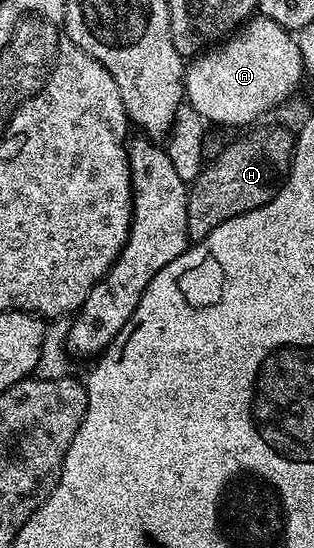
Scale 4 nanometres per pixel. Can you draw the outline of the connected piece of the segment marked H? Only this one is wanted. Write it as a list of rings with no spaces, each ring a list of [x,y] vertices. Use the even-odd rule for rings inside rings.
[[[276,124],[270,125],[269,128],[255,128],[256,127],[253,127],[251,130],[248,130],[253,130],[253,132],[248,132],[245,136],[238,137],[237,140],[225,150],[225,152],[218,153],[213,160],[211,157],[211,159],[205,163],[204,167],[200,169],[200,173],[197,174],[195,180],[191,181],[188,189],[188,205],[186,206],[186,230],[188,231],[189,241],[195,242],[202,238],[206,238],[211,232],[218,230],[218,226],[222,226],[222,222],[230,222],[230,218],[241,216],[250,210],[258,210],[262,206],[266,206],[266,202],[270,202],[276,197],[278,190],[284,184],[285,180],[288,179],[292,170],[292,155],[294,154],[294,146],[296,145],[295,135],[293,135],[291,131],[288,133],[286,129],[279,128]]]

